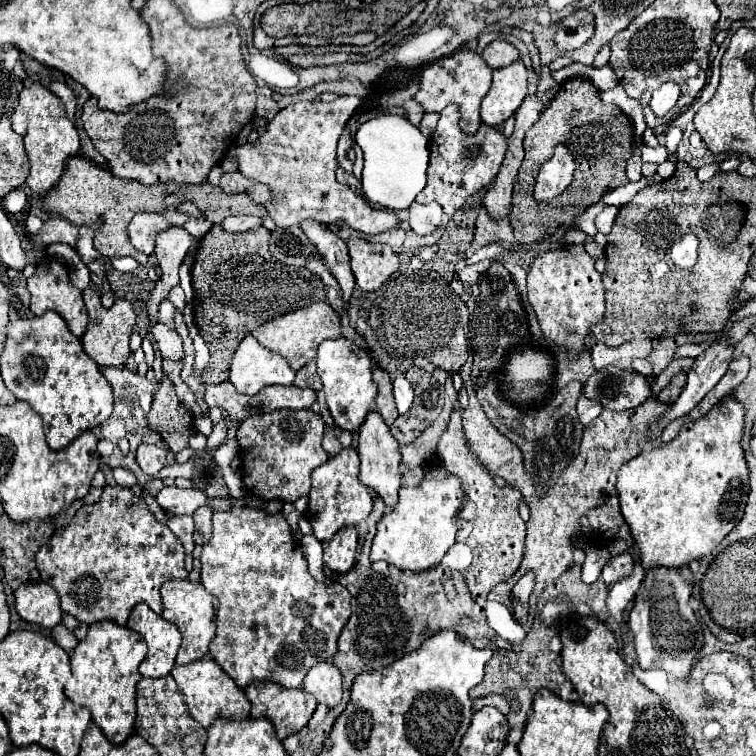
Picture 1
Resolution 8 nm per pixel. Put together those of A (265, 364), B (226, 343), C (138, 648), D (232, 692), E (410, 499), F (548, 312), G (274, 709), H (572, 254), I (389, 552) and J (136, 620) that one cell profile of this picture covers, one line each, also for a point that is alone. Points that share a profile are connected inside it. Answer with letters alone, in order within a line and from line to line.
A
B
C
D
E I
F H
G
J

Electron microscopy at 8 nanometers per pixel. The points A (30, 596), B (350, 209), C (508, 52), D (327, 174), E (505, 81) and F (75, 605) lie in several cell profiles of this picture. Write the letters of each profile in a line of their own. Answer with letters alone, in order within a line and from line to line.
A
B D
C
E
F

